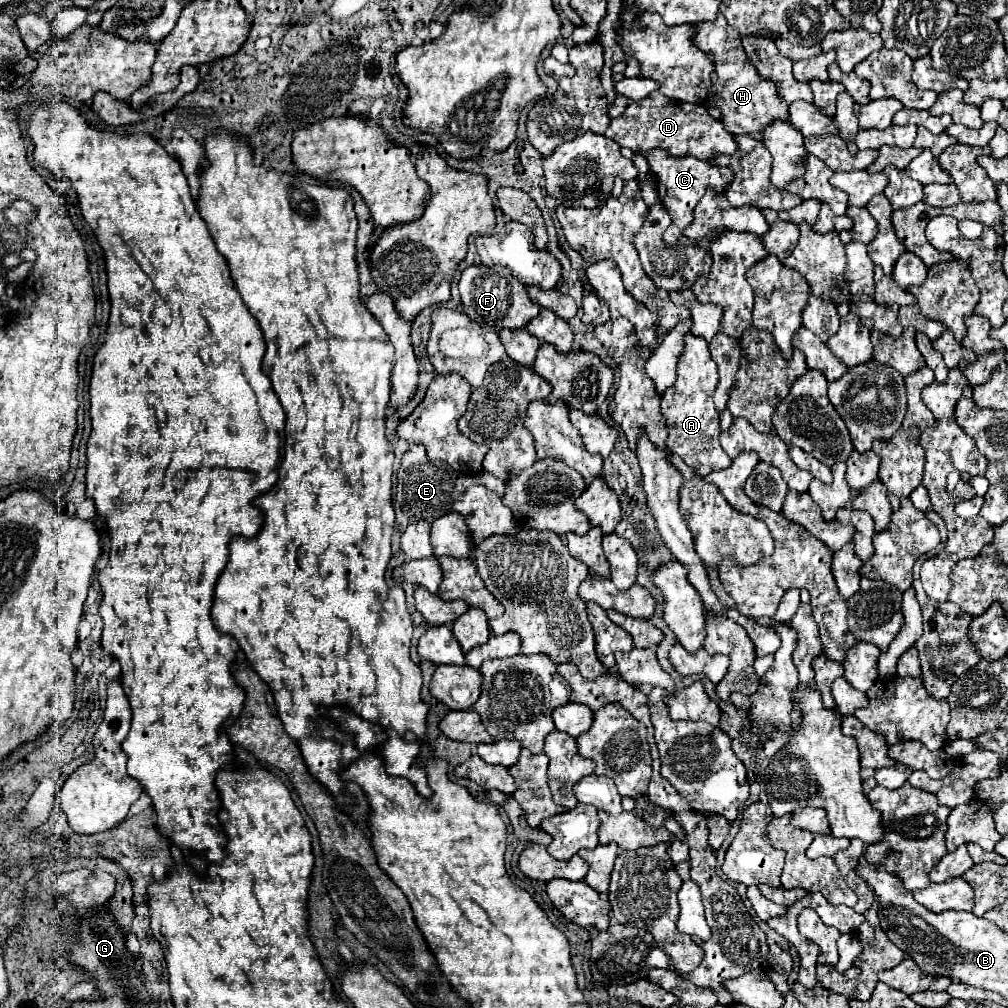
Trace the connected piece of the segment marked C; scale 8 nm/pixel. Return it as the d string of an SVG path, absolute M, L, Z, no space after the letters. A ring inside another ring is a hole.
M651 150L647 154L643 154L649 162L649 170L657 180L657 194L663 202L663 206L667 208L669 216L671 216L671 226L665 230L663 242L669 246L679 244L689 244L689 240L683 236L683 230L691 224L693 220L693 208L697 206L697 202L701 200L701 196L705 194L707 186L715 186L717 192L725 192L725 188L731 184L731 170L727 168L719 168L719 166L711 166L709 162L685 156L685 158L671 158L665 150Z

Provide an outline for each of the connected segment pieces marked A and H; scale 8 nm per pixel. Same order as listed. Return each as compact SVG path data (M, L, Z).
M687 334L687 346L683 358L679 358L677 382L661 396L661 414L667 420L667 442L665 448L679 454L687 466L699 476L707 476L715 470L725 470L731 458L719 444L719 412L713 406L713 392L717 388L717 364L713 362L707 342L693 334Z
M717 14L713 22L697 22L693 44L699 46L701 52L707 52L715 64L711 72L711 92L703 102L707 108L719 108L723 112L723 126L731 134L747 134L757 140L759 130L771 122L771 118L787 118L787 102L779 96L775 82L761 78L755 66L749 62L743 46L741 34L727 24L723 14Z

